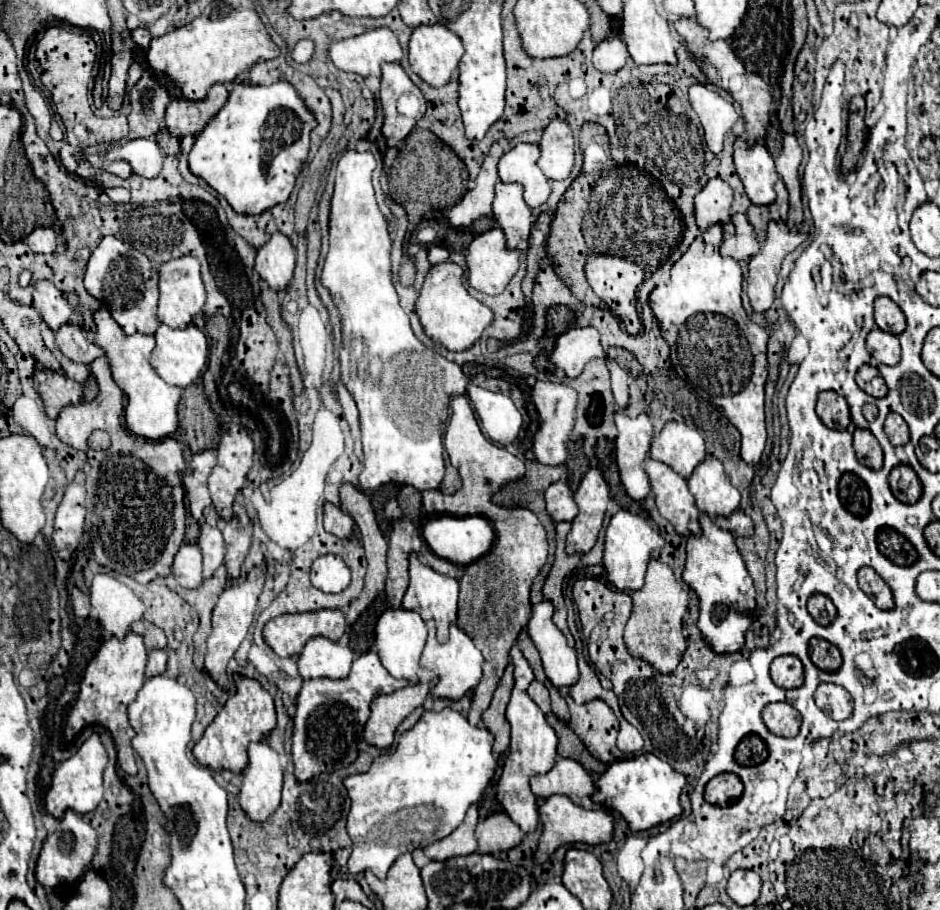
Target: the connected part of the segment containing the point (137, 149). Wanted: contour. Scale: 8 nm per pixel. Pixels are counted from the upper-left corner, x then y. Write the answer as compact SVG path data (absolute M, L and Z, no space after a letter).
M154 138L130 140L126 144L106 146L106 160L128 160L132 170L144 178L156 178L162 170L164 152L158 148Z

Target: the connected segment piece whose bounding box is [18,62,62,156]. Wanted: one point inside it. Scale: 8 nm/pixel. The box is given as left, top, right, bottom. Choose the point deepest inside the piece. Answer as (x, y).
(36, 101)

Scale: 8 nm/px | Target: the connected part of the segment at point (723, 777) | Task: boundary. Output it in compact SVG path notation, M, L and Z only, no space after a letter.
M724 772L714 776L708 784L706 784L706 792L704 798L710 804L718 804L718 806L728 806L730 802L736 802L742 796L742 780L732 774L732 772Z

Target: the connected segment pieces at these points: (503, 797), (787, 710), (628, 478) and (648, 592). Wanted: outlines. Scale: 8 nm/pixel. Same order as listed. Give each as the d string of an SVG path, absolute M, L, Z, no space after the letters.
M514 646L510 650L510 658L512 658L512 664L514 664L514 680L516 680L516 684L514 684L512 698L510 698L508 708L506 708L506 720L512 726L512 740L510 740L510 754L506 758L502 776L498 780L496 798L504 806L506 814L520 826L520 830L534 832L536 826L538 826L538 806L536 806L536 796L530 792L528 780L530 780L530 776L548 772L554 766L558 738L554 734L554 728L546 722L542 710L526 694L526 688L534 680L534 674L532 674L530 664L526 662L522 652L518 650L518 646Z
M772 702L772 704L764 706L762 720L764 720L764 724L768 726L768 730L772 734L788 738L788 736L798 734L802 716L800 716L800 712L796 708L792 708L786 702Z
M616 412L616 464L620 470L620 480L632 500L644 500L650 494L650 482L642 468L650 442L652 442L652 422L646 414L630 418Z
M650 560L644 586L640 590L632 590L630 596L634 600L634 608L624 628L624 644L628 652L634 658L648 662L660 674L674 672L686 650L686 638L682 634L682 616L688 610L688 592L684 592L684 588L676 582L668 564Z

